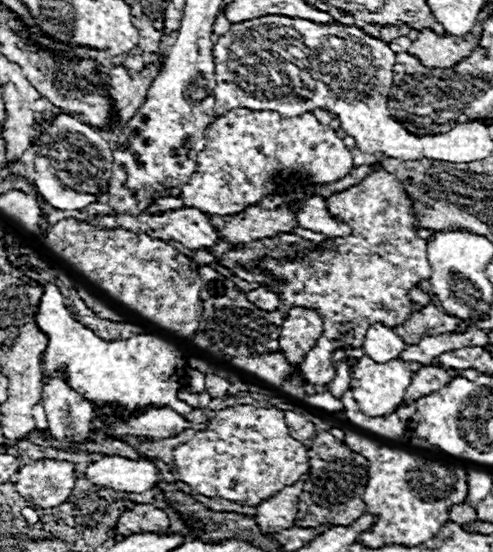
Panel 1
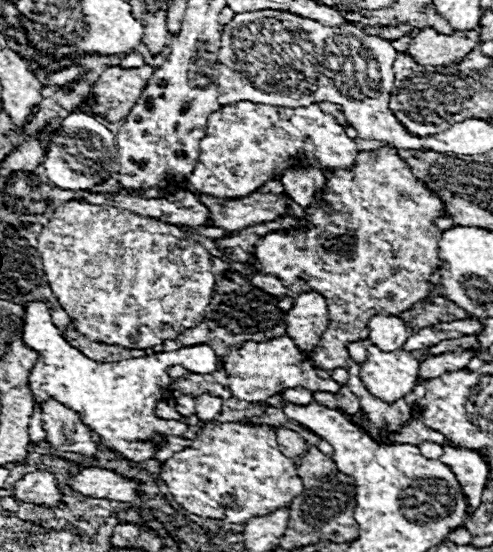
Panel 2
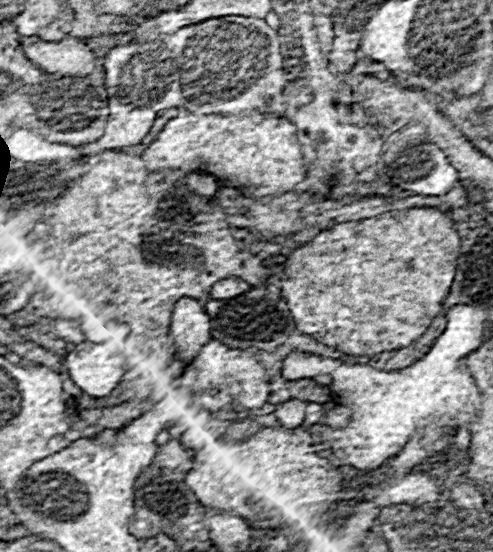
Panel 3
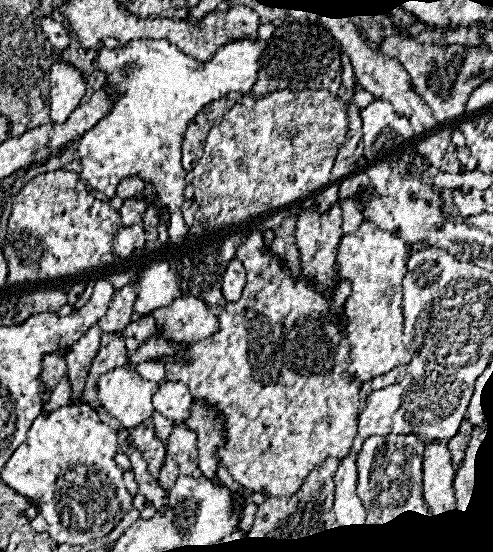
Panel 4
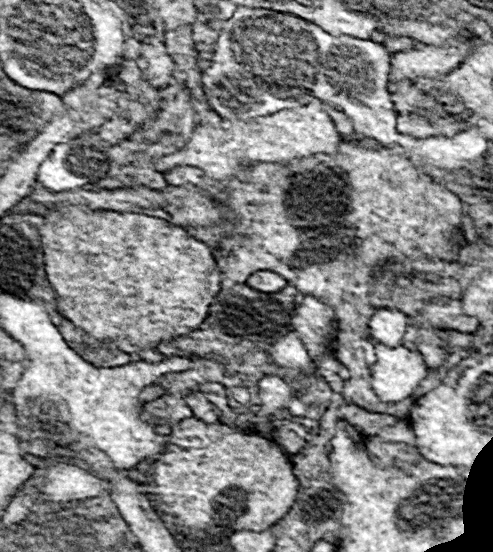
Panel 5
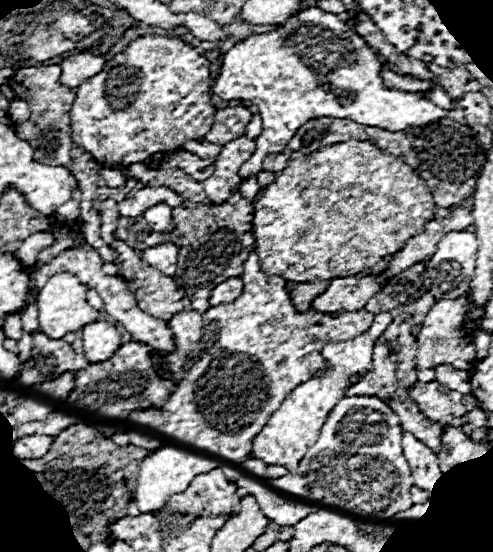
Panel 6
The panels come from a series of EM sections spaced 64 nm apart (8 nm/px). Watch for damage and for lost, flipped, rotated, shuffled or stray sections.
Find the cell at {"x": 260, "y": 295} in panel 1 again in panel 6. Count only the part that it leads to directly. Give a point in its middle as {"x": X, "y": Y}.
{"x": 225, "y": 291}

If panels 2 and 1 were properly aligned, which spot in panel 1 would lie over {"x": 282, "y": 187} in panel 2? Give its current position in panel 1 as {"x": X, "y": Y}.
{"x": 275, "y": 202}

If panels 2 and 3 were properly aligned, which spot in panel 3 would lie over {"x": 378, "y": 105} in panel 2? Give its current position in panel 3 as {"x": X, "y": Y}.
{"x": 120, "y": 111}

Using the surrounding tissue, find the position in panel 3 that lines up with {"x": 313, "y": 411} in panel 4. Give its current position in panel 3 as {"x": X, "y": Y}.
{"x": 119, "y": 195}

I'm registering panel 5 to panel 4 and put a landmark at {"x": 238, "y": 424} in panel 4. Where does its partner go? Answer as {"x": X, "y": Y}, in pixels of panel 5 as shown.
{"x": 401, "y": 262}

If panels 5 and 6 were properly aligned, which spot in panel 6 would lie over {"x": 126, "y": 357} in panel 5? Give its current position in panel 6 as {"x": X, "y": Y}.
{"x": 292, "y": 145}

